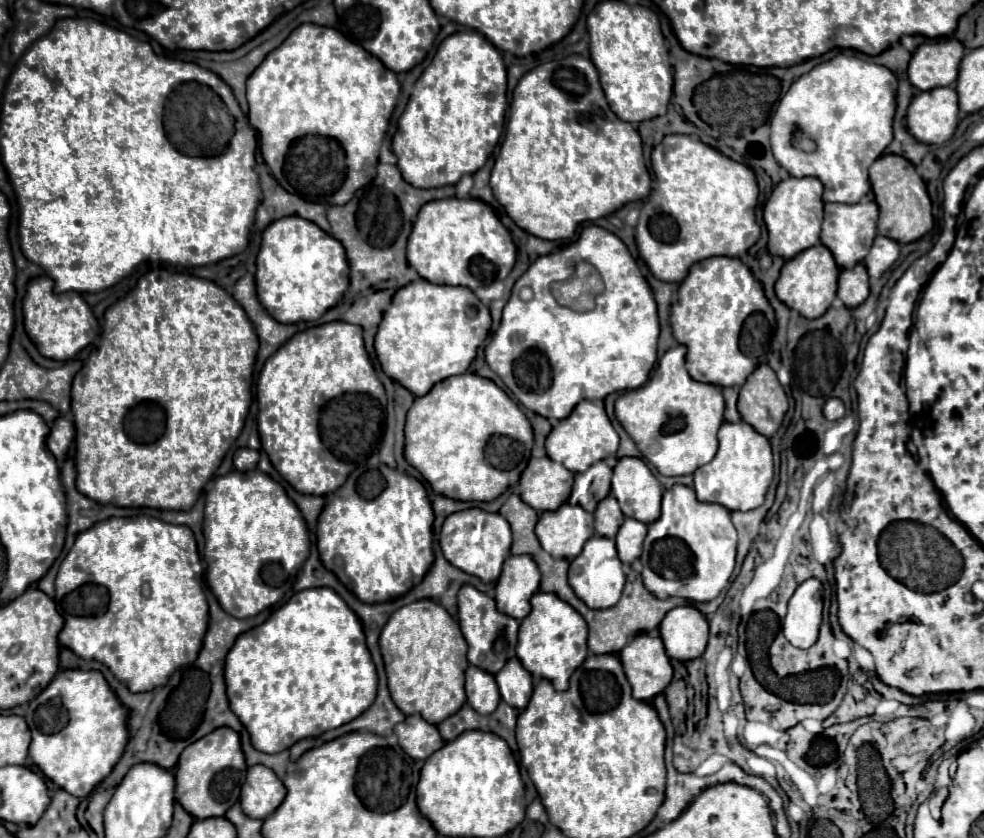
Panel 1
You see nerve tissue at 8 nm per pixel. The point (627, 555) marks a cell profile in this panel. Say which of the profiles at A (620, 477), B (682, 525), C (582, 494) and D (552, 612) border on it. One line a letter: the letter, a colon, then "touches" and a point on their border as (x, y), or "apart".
A: touches (637, 520)
B: touches (643, 543)
C: apart
D: apart

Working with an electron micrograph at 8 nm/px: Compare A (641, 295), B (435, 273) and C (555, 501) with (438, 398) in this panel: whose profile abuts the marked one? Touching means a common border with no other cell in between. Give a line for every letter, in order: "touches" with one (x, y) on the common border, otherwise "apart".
A: touches (519, 404)
B: apart
C: touches (523, 471)

